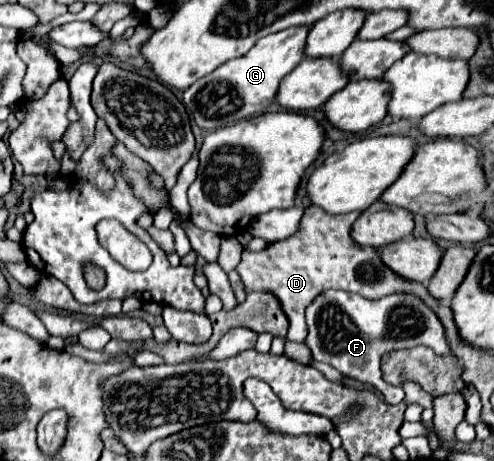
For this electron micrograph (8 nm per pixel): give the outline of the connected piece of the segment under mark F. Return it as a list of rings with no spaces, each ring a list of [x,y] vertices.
[[[324,291],[316,297],[306,311],[308,337],[314,361],[328,363],[344,375],[350,375],[362,383],[376,387],[388,405],[398,405],[404,399],[400,387],[392,387],[382,379],[380,359],[386,353],[410,349],[418,345],[430,347],[436,355],[448,355],[448,341],[444,337],[444,327],[428,309],[426,303],[414,295],[388,295],[382,299],[364,299],[356,293],[346,291]]]

